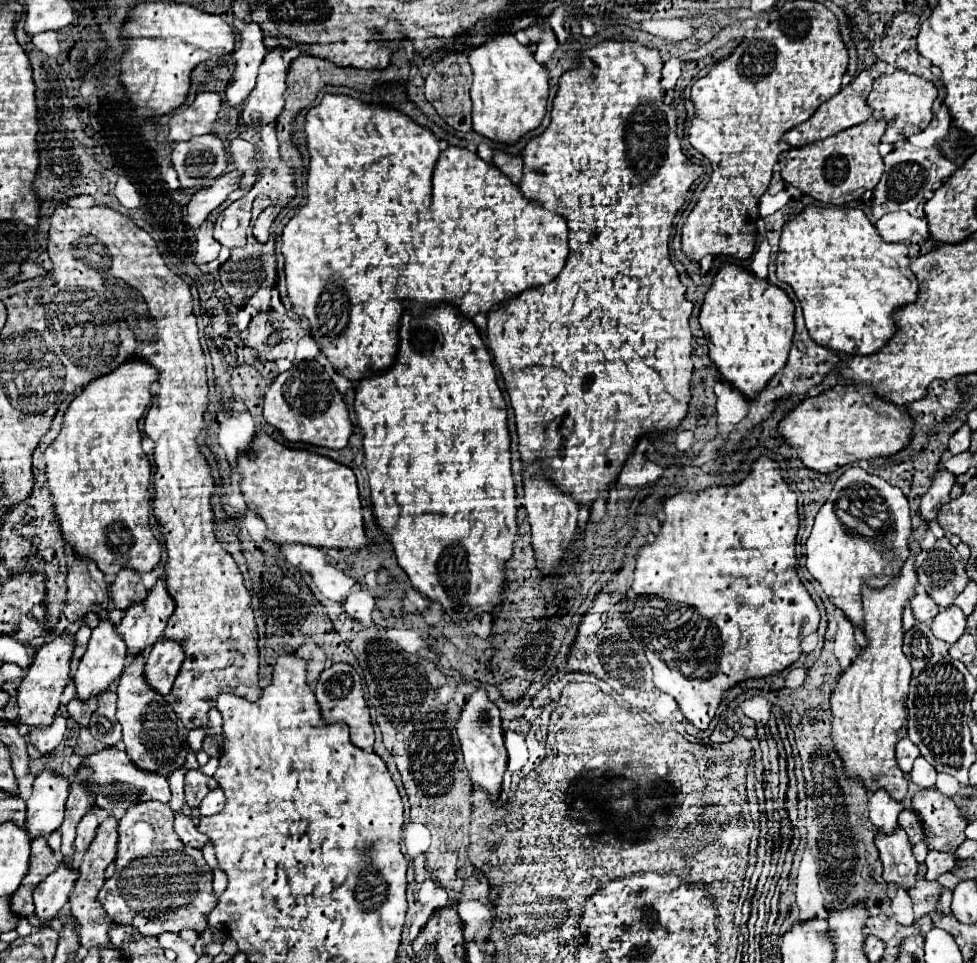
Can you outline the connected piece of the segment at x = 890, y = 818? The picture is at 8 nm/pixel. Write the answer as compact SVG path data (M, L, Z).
M878 790L872 792L868 798L868 810L870 810L870 822L874 828L882 830L884 834L890 834L890 830L898 828L898 814L904 810L900 802L894 802L888 792Z

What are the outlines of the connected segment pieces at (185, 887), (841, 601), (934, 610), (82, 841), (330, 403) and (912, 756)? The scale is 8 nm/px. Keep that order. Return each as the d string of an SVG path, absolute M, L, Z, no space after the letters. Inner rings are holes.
M142 802L130 806L118 822L118 854L116 872L102 886L98 900L116 924L128 924L140 930L144 936L158 936L164 932L180 932L182 928L194 928L202 932L208 924L208 914L214 910L216 900L212 894L212 870L202 858L202 852L182 844L172 828L174 812L162 802Z
M848 468L834 484L830 498L820 508L812 534L806 542L806 568L814 580L820 582L824 594L830 602L844 612L844 616L858 628L864 628L864 612L862 612L862 586L868 584L870 588L888 586L892 578L896 578L910 558L910 510L908 500L900 488L890 486L886 480L868 474L862 468Z
M928 594L914 596L910 600L910 604L912 604L912 612L914 612L916 622L930 622L940 612L940 608L934 604L934 600Z
M90 810L90 812L80 820L80 824L78 824L76 842L74 842L76 852L86 852L86 848L88 848L90 842L94 840L96 828L98 828L98 818L94 816L94 810Z
M300 362L298 366L280 374L268 386L264 400L264 420L274 426L288 442L304 442L332 450L344 448L352 434L348 408L332 378L318 362Z
M902 738L896 744L896 762L904 774L908 774L912 770L912 764L918 756L920 756L920 750L910 742L910 738Z

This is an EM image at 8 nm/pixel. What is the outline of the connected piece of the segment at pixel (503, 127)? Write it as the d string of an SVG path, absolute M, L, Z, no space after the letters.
M502 34L492 38L484 46L472 50L470 66L474 74L474 82L470 88L470 96L474 102L474 108L472 108L474 132L500 144L516 144L524 134L532 132L534 128L542 124L546 106L548 106L548 70L534 60L534 52L528 46L522 46L516 40L516 36Z

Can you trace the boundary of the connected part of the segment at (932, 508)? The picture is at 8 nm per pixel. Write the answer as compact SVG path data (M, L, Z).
M936 472L932 478L932 486L922 496L920 516L924 522L932 522L938 518L938 510L950 502L950 488L954 486L956 476L948 476L948 472Z

